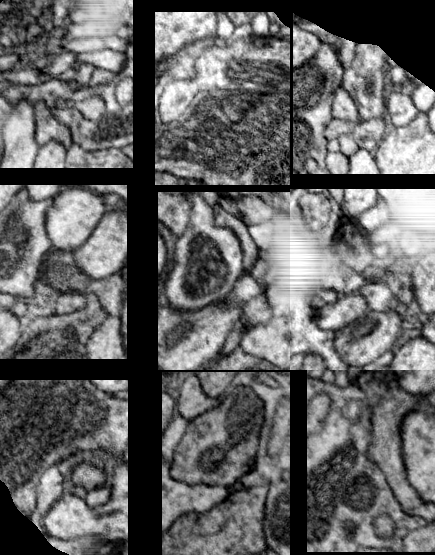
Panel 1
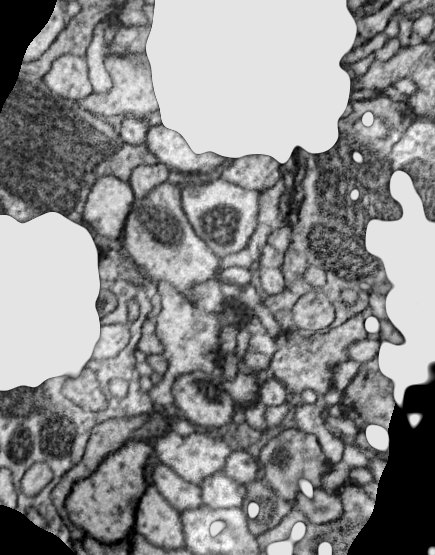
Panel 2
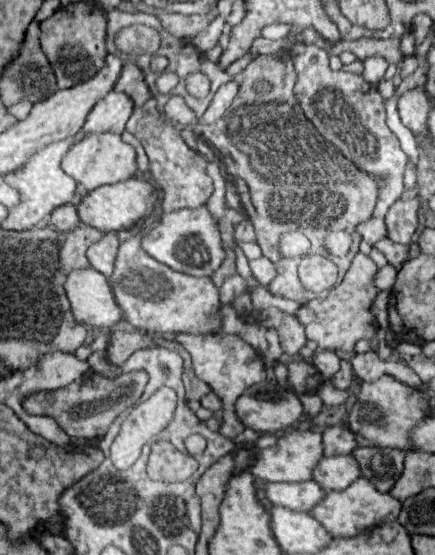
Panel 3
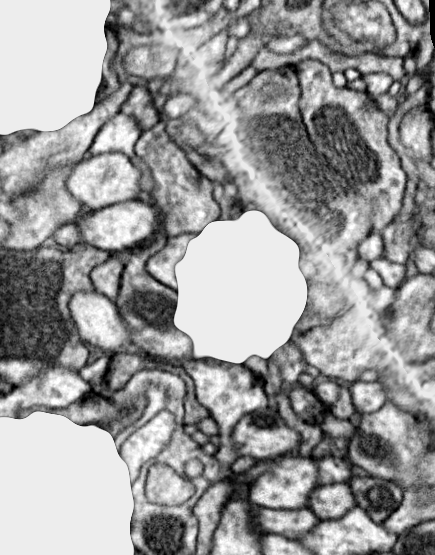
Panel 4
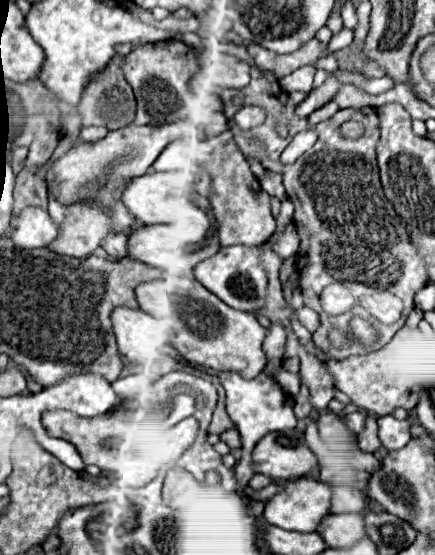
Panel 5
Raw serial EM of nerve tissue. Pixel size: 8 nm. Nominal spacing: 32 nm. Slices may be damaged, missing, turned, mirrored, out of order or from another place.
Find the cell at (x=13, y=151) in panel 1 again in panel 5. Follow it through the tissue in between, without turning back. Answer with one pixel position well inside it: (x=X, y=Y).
(x=87, y=174)

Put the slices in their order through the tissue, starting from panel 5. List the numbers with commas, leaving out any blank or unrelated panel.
5, 4, 3, 2, 1

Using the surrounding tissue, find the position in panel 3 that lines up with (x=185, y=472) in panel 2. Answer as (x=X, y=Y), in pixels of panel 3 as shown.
(x=297, y=477)

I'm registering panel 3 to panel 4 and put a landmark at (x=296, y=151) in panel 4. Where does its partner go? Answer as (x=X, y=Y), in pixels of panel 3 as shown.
(x=295, y=135)

